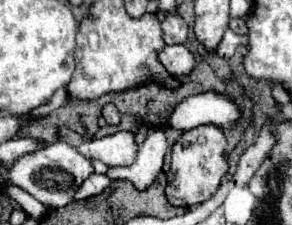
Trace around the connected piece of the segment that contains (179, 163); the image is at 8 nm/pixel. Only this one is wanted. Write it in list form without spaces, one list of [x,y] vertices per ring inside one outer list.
[[[202,125],[198,129],[186,131],[172,149],[166,199],[176,207],[198,205],[216,193],[216,189],[226,173],[228,173],[226,139],[224,139],[222,131],[216,125]]]

